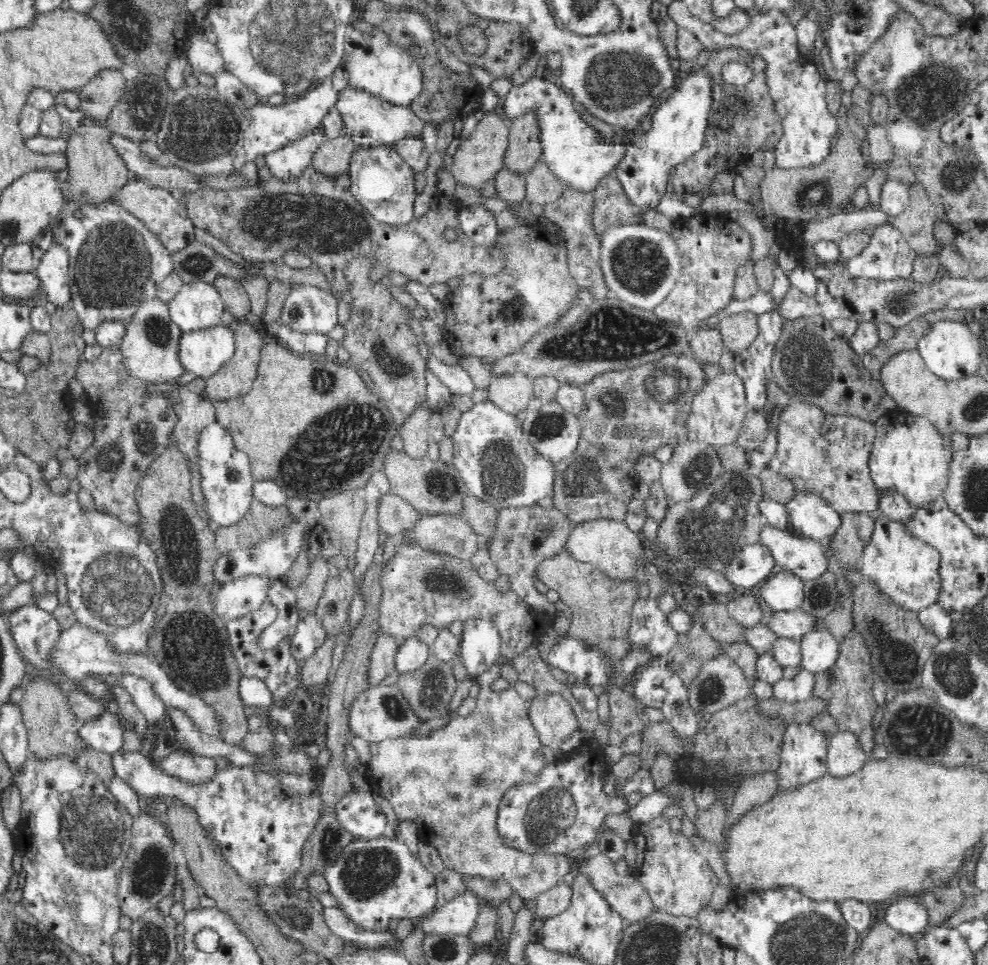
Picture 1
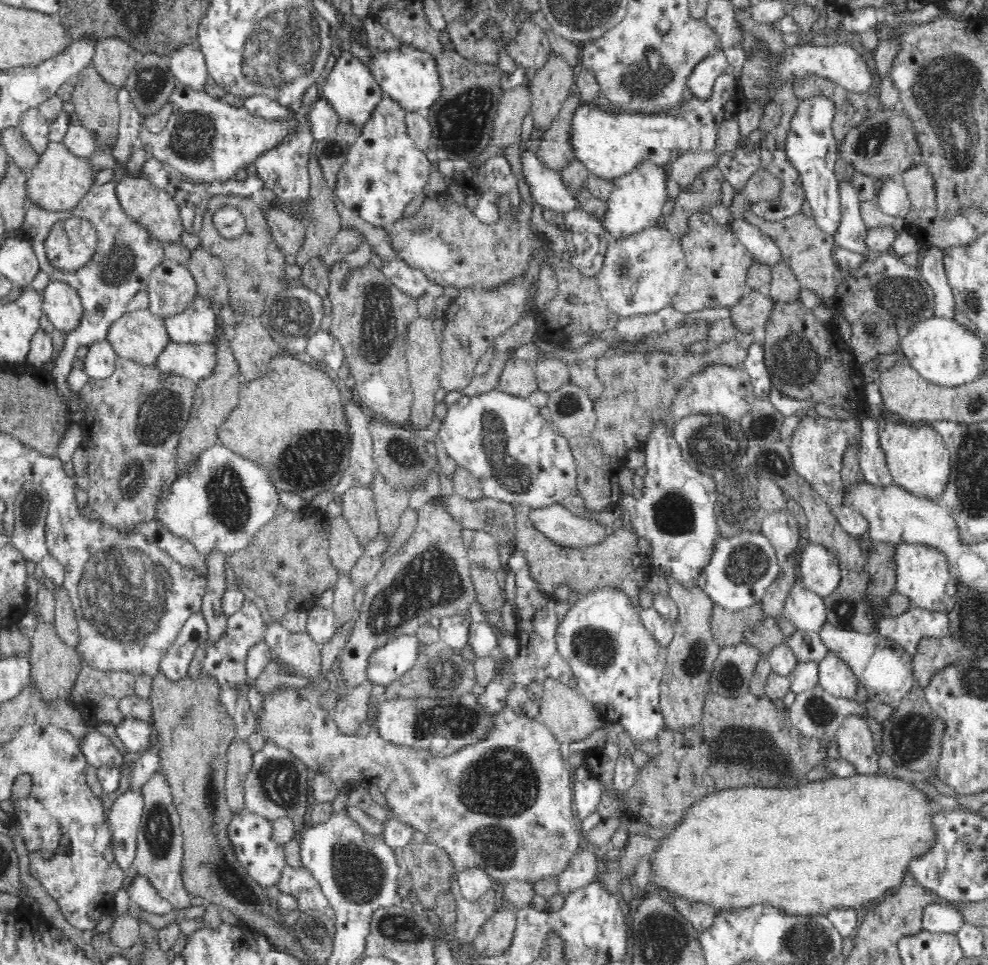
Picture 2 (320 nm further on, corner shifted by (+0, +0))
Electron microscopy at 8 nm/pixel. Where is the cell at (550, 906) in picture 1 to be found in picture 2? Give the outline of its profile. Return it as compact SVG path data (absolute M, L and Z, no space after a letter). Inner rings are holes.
M583 847L570 860L570 866L558 877L558 891L562 896L569 895L573 890L578 890L589 885L594 876L598 874L596 856Z

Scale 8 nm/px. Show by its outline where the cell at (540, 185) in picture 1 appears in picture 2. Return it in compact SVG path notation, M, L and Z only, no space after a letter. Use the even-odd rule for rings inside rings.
M570 95L558 117L543 134L540 150L535 153L535 157L550 171L562 170L575 159L568 142L569 125L571 115L581 103L578 95Z

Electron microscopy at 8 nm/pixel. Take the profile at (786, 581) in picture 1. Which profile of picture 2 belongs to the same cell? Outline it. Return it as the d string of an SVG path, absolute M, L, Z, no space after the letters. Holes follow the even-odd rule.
M800 582L792 586L782 615L800 630L816 631L827 621L823 598L807 590Z

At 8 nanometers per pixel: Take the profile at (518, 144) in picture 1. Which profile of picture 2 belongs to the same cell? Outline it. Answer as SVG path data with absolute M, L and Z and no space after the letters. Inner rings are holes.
M553 54L538 73L529 76L526 83L531 99L529 114L538 132L546 132L558 117L571 95L575 77L573 68L559 54Z

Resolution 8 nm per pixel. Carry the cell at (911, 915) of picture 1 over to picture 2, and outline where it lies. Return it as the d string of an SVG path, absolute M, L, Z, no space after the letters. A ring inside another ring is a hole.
M930 903L922 911L921 925L930 933L955 933L964 924L964 917L953 904Z

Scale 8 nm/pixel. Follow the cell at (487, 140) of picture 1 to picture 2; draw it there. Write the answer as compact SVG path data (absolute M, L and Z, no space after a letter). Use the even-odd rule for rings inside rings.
M526 84L503 92L492 126L491 144L505 148L521 142L523 122L529 113L530 100Z

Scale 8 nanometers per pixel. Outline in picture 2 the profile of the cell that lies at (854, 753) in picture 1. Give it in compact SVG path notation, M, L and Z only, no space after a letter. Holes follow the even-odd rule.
M856 715L847 716L834 736L840 756L860 774L878 772L878 759L867 721Z

